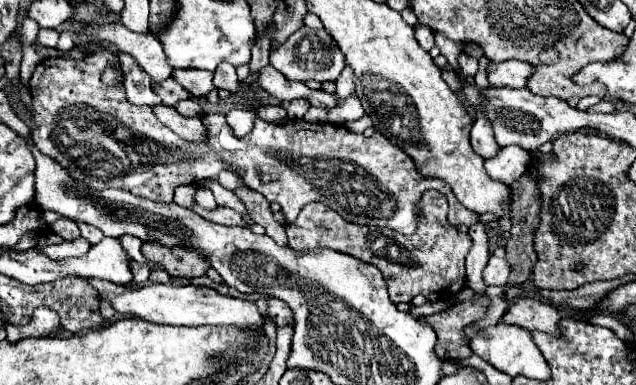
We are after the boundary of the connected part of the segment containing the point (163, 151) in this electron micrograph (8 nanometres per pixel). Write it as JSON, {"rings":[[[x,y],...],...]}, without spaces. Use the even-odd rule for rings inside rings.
{"rings":[[[96,48],[90,56],[82,60],[46,58],[36,66],[30,80],[30,94],[34,106],[34,144],[42,154],[62,164],[62,168],[76,180],[80,180],[80,176],[92,176],[92,182],[108,182],[108,186],[120,188],[124,176],[124,190],[130,190],[132,194],[138,194],[142,198],[152,198],[154,202],[172,202],[176,186],[216,178],[216,174],[224,170],[224,166],[228,164],[230,168],[238,168],[238,172],[242,172],[246,184],[252,190],[264,194],[268,202],[278,202],[286,216],[286,222],[294,222],[306,204],[322,202],[354,224],[380,228],[386,226],[402,234],[412,234],[418,222],[416,204],[422,198],[422,194],[430,188],[442,192],[448,198],[450,224],[472,226],[478,222],[478,214],[464,208],[458,202],[458,198],[450,192],[450,186],[444,180],[422,176],[414,160],[406,152],[402,152],[400,146],[392,144],[382,134],[364,138],[362,134],[350,132],[348,128],[336,124],[306,124],[304,120],[286,120],[280,124],[258,118],[254,130],[238,138],[234,136],[232,128],[226,124],[226,118],[222,114],[204,114],[202,122],[208,128],[208,144],[190,144],[176,136],[170,128],[166,128],[154,116],[154,110],[150,106],[130,104],[126,98],[124,84],[104,84],[102,72],[108,68],[122,70],[118,56],[106,48]]]}

